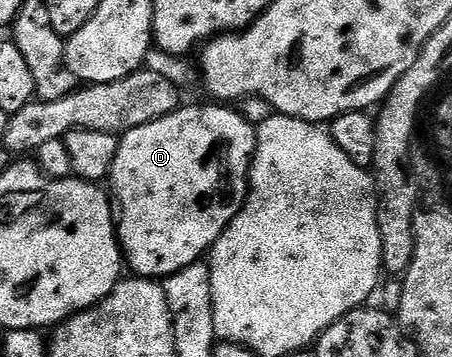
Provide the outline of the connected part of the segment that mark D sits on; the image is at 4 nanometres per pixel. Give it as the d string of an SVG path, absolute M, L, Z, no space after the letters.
M185 104L182 105L181 109L163 116L163 120L155 120L151 124L131 128L126 134L120 135L115 152L115 164L109 173L107 186L110 186L108 189L111 191L111 201L115 207L117 243L121 246L121 253L128 269L130 266L133 269L130 271L136 277L164 280L170 278L175 272L202 261L203 255L212 250L221 233L227 228L227 224L231 224L233 217L245 207L245 196L249 192L249 169L253 167L253 154L257 150L257 131L254 123L248 122L236 109L225 104L213 105L217 106L189 106L189 104Z

